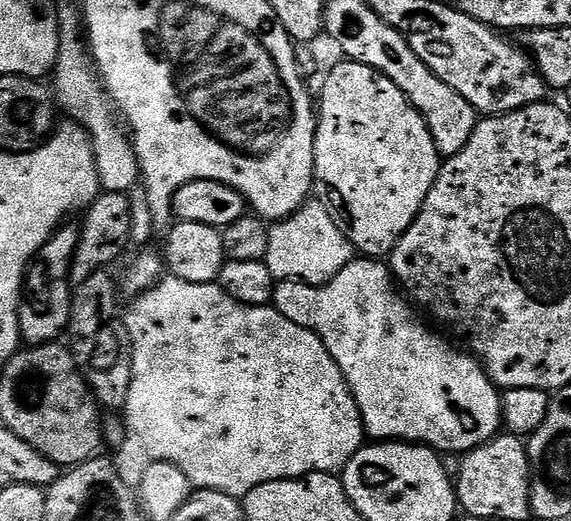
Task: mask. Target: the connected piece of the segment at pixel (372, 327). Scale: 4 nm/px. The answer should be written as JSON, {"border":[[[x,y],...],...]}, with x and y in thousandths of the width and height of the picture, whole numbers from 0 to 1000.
{"border":[[[630,491],[606,507],[606,514],[599,514],[599,522],[592,522],[592,530],[569,549],[483,541],[475,585],[489,603],[501,607],[501,614],[550,637],[564,660],[571,660],[571,676],[578,676],[592,706],[599,706],[599,722],[627,775],[637,831],[646,843],[720,848],[732,856],[755,856],[778,875],[811,875],[877,831],[883,806],[877,750],[825,678],[797,672],[781,651],[748,633],[729,612],[730,597],[716,585],[709,566],[697,557],[694,564],[692,555],[685,516],[671,501]]]}

